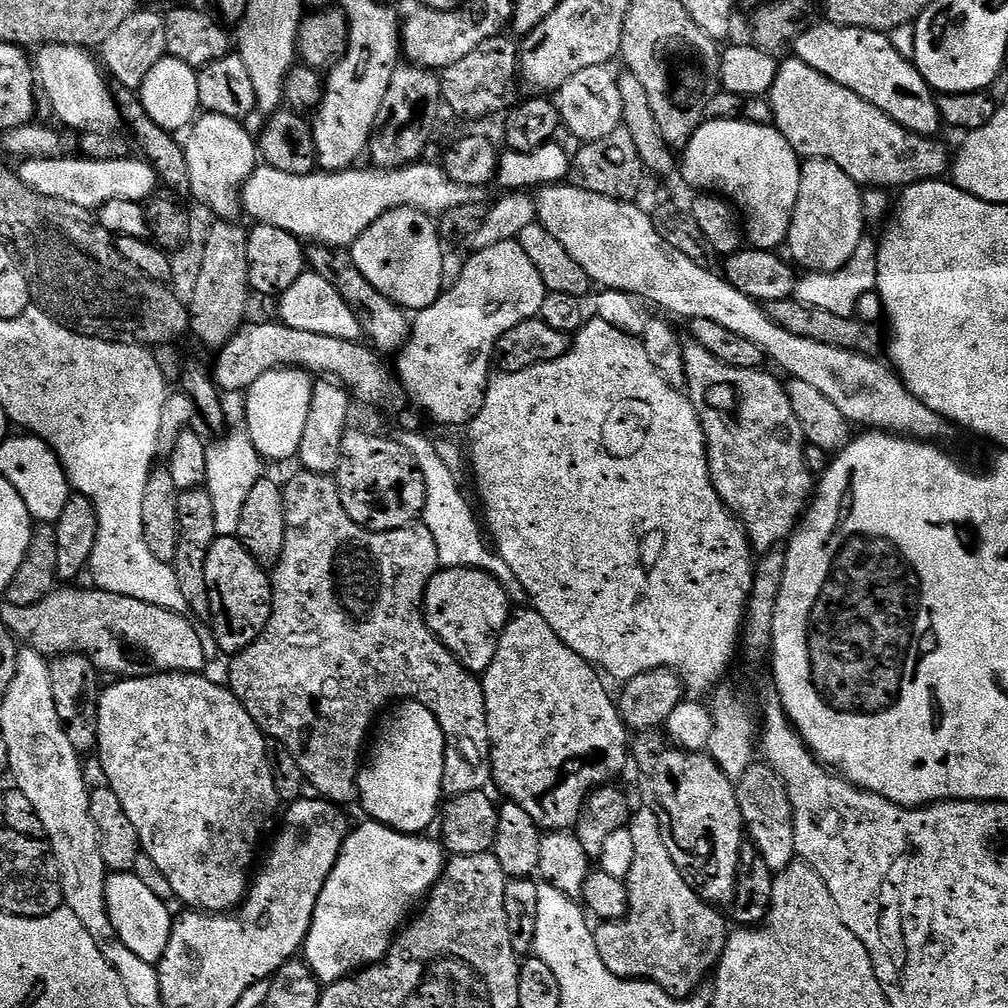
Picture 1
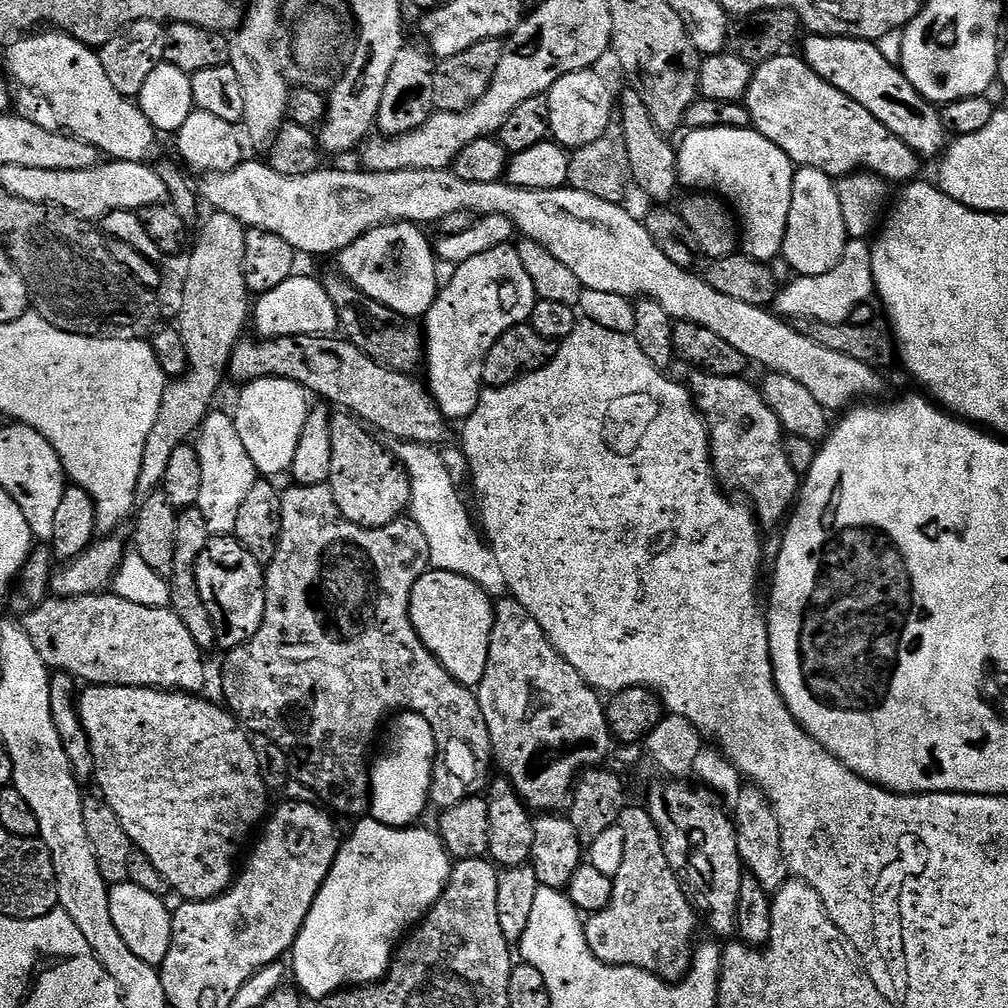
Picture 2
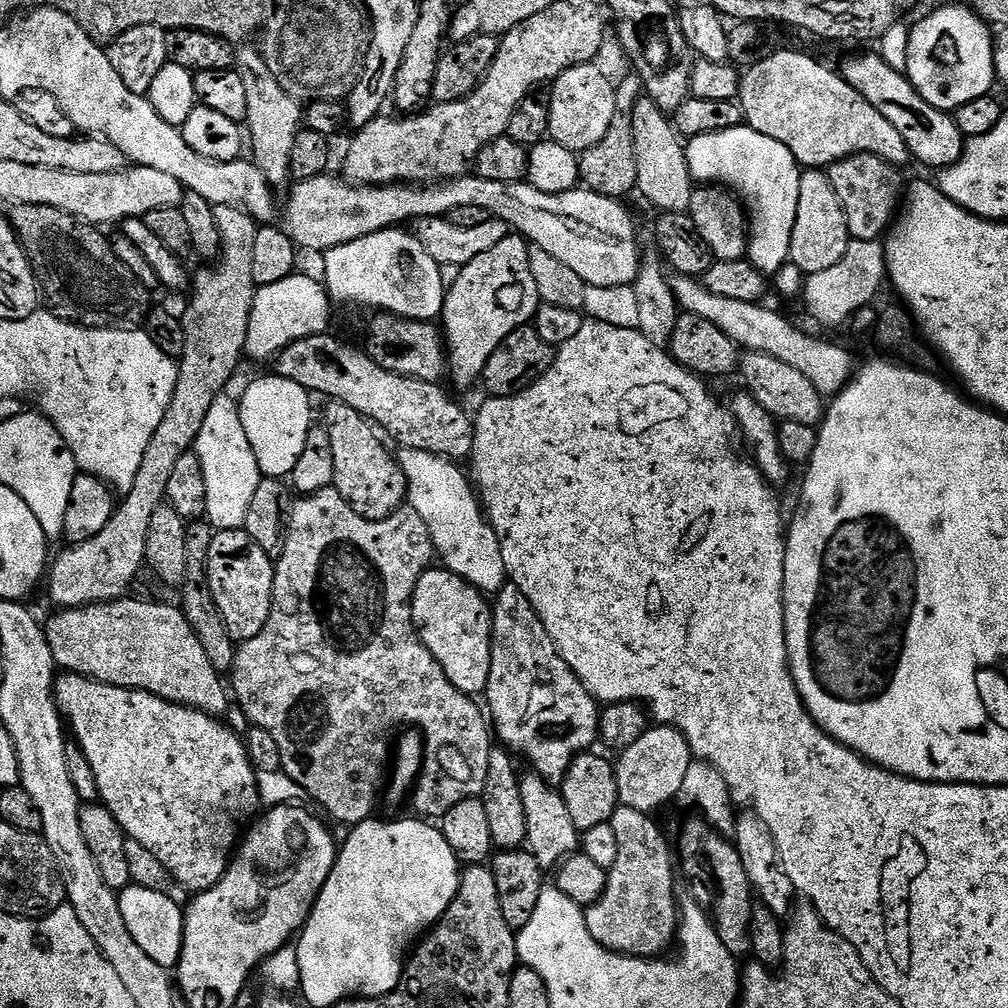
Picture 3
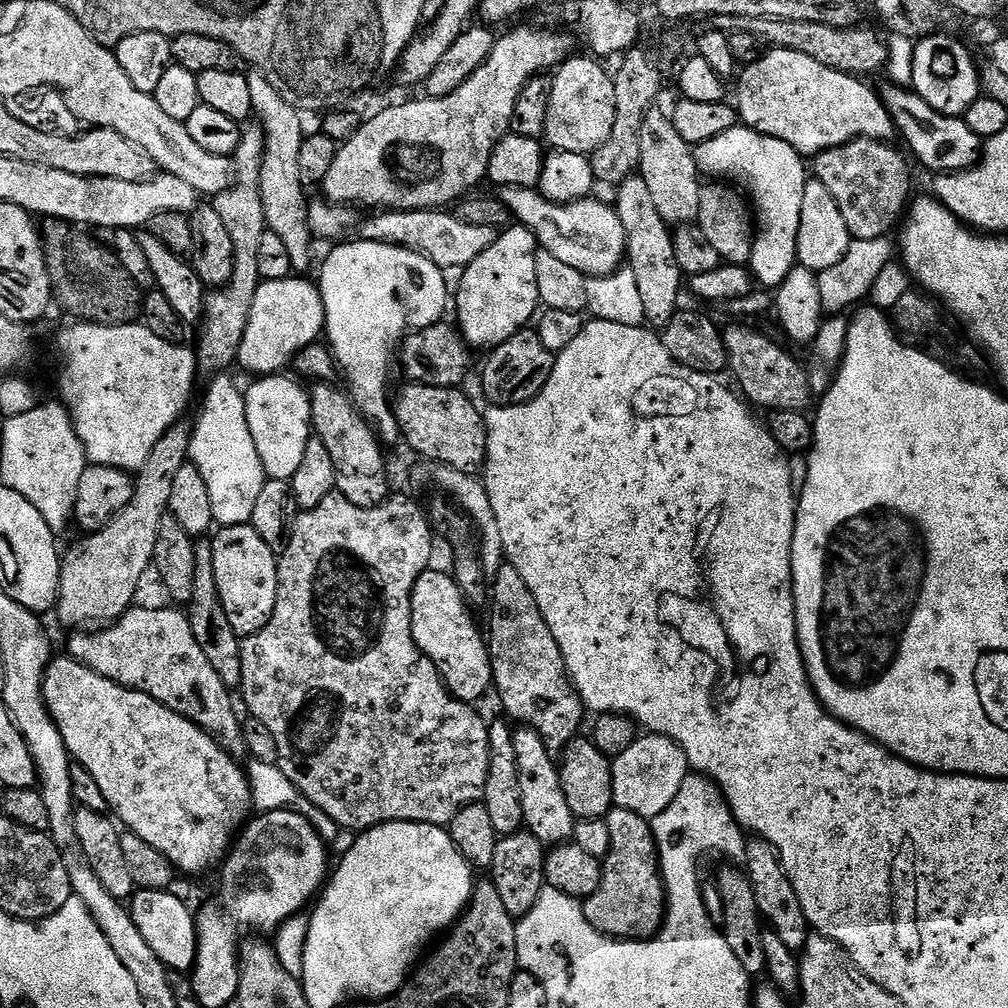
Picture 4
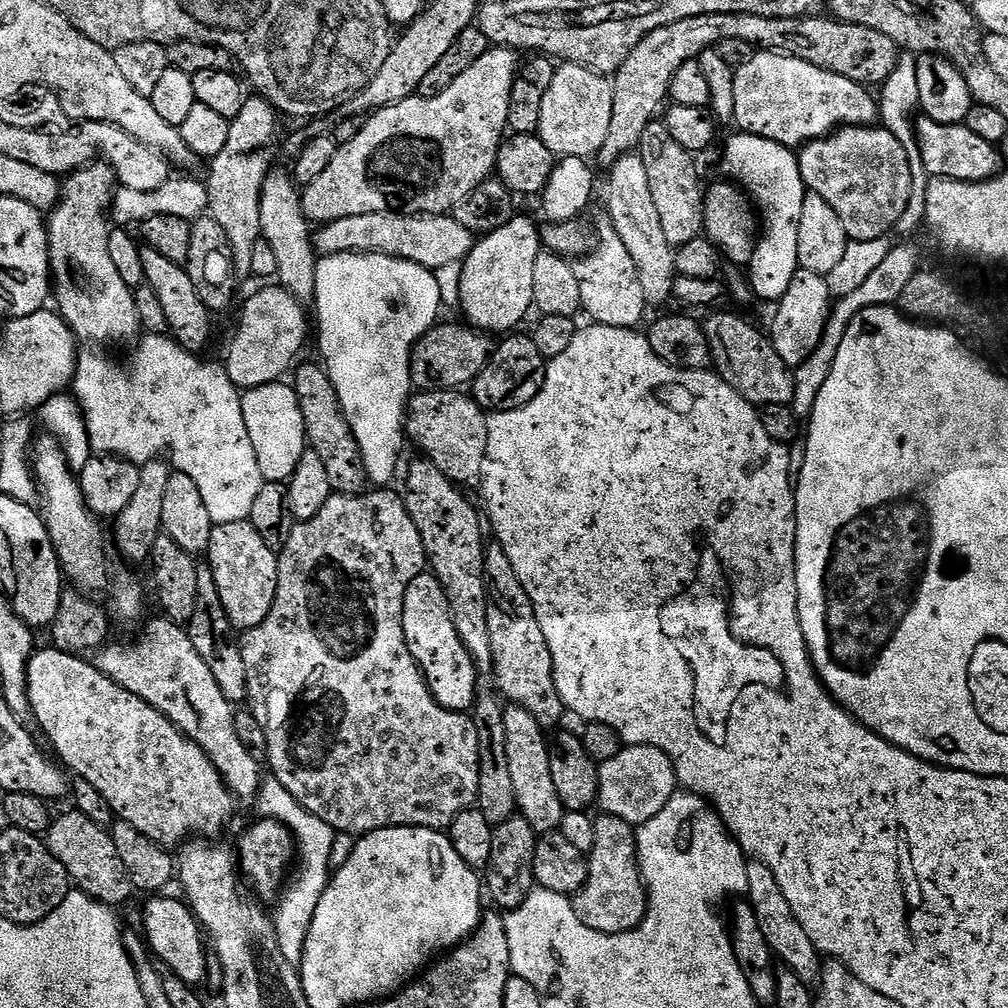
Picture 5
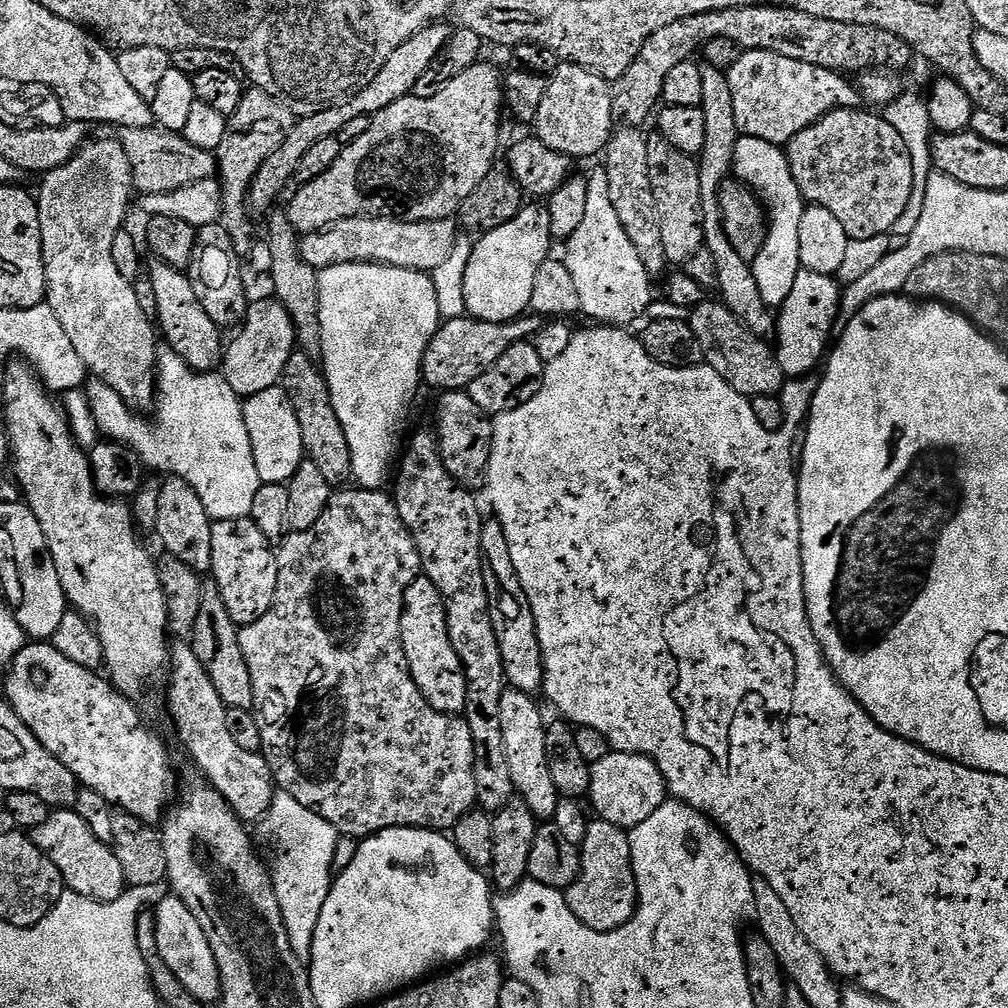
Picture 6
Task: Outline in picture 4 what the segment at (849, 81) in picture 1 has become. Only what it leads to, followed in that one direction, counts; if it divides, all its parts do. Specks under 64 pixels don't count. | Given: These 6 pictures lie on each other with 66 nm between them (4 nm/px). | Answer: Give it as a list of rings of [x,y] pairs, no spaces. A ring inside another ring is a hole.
[[[884,88],[879,90],[878,96],[883,101],[884,109],[894,125],[895,131],[900,132],[902,139],[908,143],[907,151],[916,155],[916,160],[924,168],[929,168],[932,174],[947,174],[949,172],[964,172],[979,161],[982,155],[982,141],[980,137],[970,130],[962,118],[955,116],[944,116],[941,112],[935,112],[933,108],[915,91],[904,88]]]

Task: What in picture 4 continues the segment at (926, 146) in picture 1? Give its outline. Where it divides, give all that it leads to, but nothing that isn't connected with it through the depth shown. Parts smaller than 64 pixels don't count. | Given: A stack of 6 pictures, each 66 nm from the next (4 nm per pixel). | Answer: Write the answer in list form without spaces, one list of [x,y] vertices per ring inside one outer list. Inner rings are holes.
[[[772,48],[765,51],[759,60],[747,65],[739,76],[734,107],[743,127],[752,128],[763,136],[778,138],[794,146],[794,150],[805,158],[814,158],[819,152],[849,144],[852,140],[884,142],[888,135],[893,135],[894,125],[884,109],[883,101],[877,95],[868,96],[868,88],[864,85],[867,83],[863,79],[848,76],[830,66],[822,66],[822,62],[814,62],[814,58],[809,58],[807,54]]]

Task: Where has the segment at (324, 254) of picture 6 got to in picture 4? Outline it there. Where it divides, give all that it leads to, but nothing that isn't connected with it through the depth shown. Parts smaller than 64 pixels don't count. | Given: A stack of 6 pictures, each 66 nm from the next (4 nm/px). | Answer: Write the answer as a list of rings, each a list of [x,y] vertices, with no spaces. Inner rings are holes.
[[[380,210],[372,216],[358,232],[359,239],[383,244],[397,244],[415,252],[423,252],[424,256],[438,265],[441,270],[448,267],[467,268],[482,250],[489,248],[496,240],[497,229],[490,226],[470,226],[457,220],[448,210],[425,210],[423,212],[393,212]]]

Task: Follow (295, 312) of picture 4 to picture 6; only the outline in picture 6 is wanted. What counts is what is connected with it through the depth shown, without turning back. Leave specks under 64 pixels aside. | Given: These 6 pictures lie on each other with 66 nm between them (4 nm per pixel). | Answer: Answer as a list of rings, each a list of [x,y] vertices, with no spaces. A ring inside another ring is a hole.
[[[275,298],[249,303],[244,323],[238,328],[232,344],[227,345],[222,361],[222,375],[230,382],[230,390],[247,398],[277,387],[283,381],[286,362],[297,351],[296,331],[290,314]]]

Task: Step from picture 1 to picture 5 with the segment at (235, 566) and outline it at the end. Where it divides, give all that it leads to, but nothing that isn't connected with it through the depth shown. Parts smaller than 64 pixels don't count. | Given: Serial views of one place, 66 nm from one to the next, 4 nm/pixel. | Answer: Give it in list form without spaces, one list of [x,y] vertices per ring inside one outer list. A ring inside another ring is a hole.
[[[251,519],[217,524],[210,534],[206,562],[213,568],[215,585],[218,586],[222,606],[237,633],[249,632],[270,614],[278,590],[280,561],[277,553],[254,530]]]

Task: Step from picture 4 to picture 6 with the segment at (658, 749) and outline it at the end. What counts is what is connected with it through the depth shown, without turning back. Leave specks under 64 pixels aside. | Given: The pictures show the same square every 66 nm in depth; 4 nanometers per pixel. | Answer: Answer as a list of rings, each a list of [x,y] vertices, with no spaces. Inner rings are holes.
[[[610,750],[601,761],[592,765],[587,794],[587,799],[592,800],[591,811],[614,826],[633,830],[639,824],[640,827],[647,825],[650,814],[654,814],[654,810],[658,810],[669,796],[662,771],[650,757]]]

